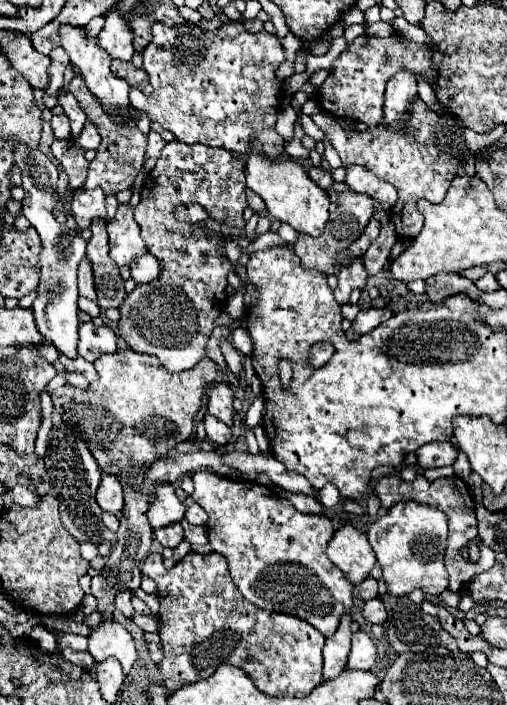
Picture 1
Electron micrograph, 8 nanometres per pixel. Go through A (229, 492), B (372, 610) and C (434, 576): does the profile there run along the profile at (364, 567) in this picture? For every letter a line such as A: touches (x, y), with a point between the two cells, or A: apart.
A: touches (334, 563)
B: apart
C: touches (371, 545)

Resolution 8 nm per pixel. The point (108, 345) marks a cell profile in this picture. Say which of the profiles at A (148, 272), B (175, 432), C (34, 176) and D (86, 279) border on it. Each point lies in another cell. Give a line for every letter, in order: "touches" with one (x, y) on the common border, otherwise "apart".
A: apart
B: touches (105, 353)
C: touches (78, 339)
D: apart

